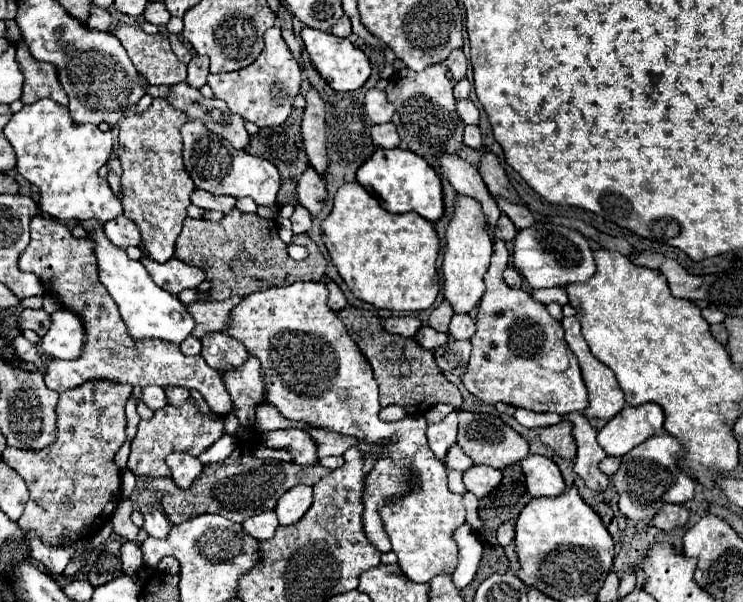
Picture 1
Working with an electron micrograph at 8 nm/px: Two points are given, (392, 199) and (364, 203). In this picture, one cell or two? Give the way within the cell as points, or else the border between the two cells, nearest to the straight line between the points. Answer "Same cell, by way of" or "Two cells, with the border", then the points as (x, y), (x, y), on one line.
Two cells, with the border (357, 182), (368, 193), (377, 197), (382, 207), (388, 213), (402, 214), (413, 211), (434, 224)

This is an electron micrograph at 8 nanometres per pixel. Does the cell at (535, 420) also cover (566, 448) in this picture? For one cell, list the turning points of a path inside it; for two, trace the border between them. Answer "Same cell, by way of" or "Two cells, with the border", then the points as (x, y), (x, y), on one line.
Two cells, with the border (539, 430), (547, 426), (558, 424), (564, 417)

